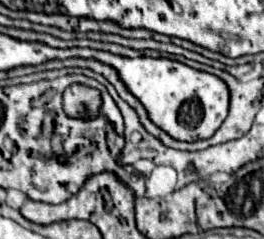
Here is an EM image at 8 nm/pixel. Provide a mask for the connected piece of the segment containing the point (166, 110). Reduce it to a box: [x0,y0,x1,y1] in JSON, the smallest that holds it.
[25,42,229,142]

